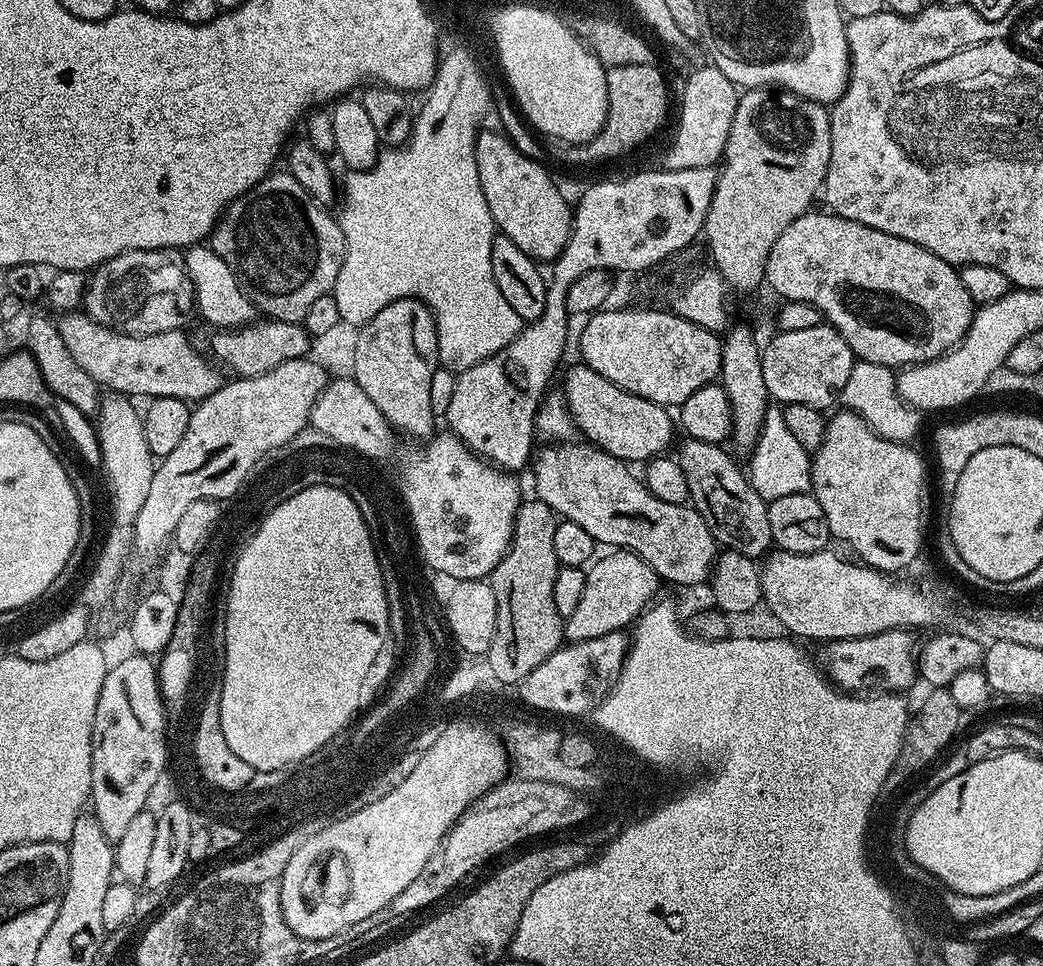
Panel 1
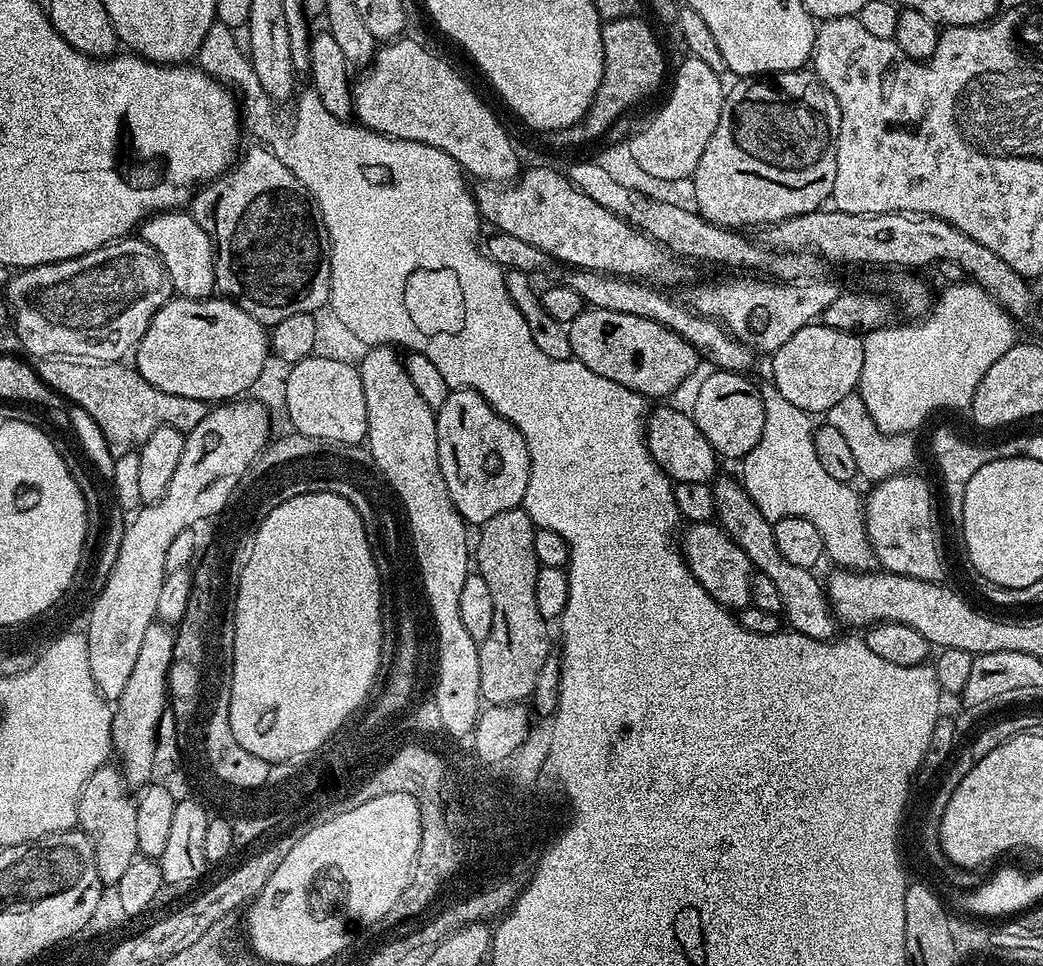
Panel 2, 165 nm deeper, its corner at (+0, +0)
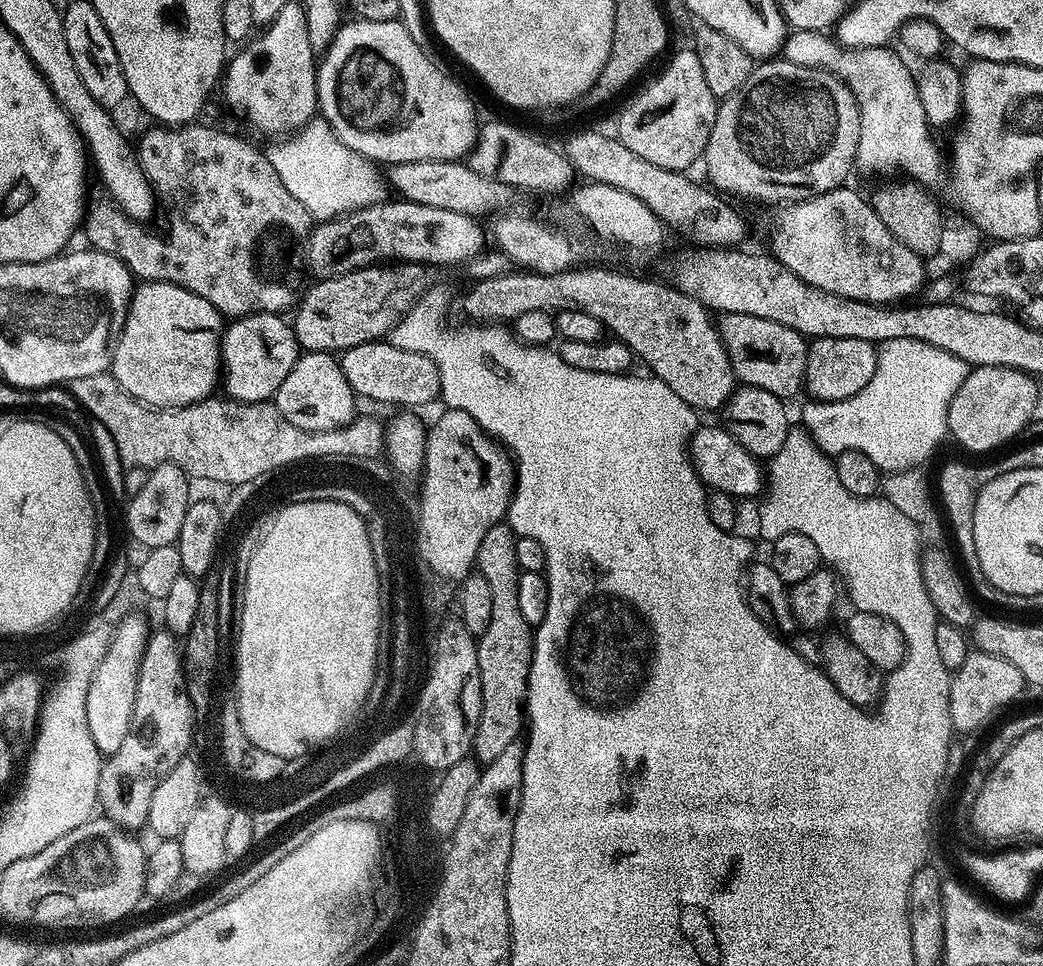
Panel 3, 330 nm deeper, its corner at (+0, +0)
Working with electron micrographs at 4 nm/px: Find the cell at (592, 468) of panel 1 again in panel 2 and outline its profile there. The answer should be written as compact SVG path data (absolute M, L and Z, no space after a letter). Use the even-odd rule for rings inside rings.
M719 523L694 524L684 536L682 557L692 579L700 583L700 588L716 600L726 610L741 610L752 599L752 578L754 569L750 558L726 534L722 534Z

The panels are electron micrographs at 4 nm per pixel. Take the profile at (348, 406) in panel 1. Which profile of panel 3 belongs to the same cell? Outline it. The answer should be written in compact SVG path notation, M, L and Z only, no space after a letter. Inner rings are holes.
M305 351L276 385L275 396L274 406L277 410L291 424L297 424L308 432L336 430L357 411L356 392L346 380L346 374L342 374L337 357L327 352Z

